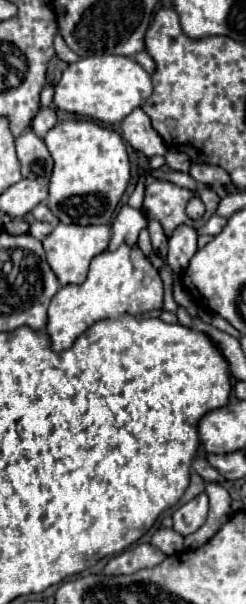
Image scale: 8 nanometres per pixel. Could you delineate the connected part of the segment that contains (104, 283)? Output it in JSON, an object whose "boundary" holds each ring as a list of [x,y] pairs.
{"boundary":[[[123,243],[115,251],[103,251],[91,259],[89,275],[81,285],[65,285],[57,291],[49,305],[47,333],[51,337],[53,351],[69,349],[75,339],[87,331],[93,323],[103,319],[117,319],[131,313],[141,315],[145,311],[163,307],[163,283],[157,269],[143,255],[139,245]]]}

